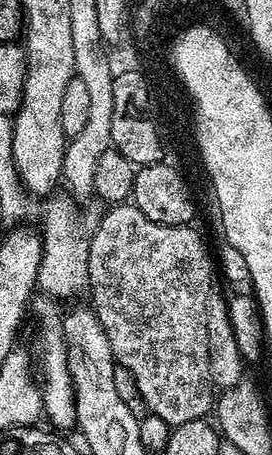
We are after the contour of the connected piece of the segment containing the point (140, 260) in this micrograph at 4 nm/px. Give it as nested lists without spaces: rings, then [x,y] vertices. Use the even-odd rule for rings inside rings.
[[[113,204],[106,210],[109,211],[98,220],[89,238],[87,294],[93,297],[94,316],[103,332],[107,332],[113,361],[135,376],[146,411],[165,421],[170,428],[187,424],[187,420],[205,418],[208,410],[210,413],[215,406],[211,360],[207,352],[207,304],[214,293],[214,259],[209,259],[209,250],[192,225],[155,224],[155,220],[147,220],[132,204]]]

